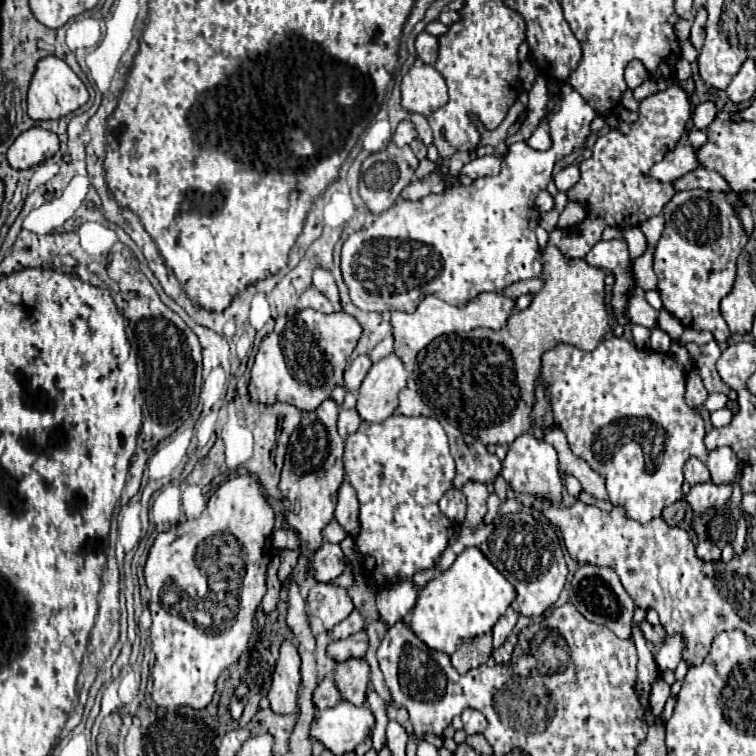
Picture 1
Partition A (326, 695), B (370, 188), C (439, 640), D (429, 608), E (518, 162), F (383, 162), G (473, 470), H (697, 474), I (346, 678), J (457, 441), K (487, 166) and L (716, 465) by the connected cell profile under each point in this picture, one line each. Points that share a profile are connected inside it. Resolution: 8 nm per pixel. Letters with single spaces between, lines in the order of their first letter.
A
B F
C D
E
G J
H
I
K
L

